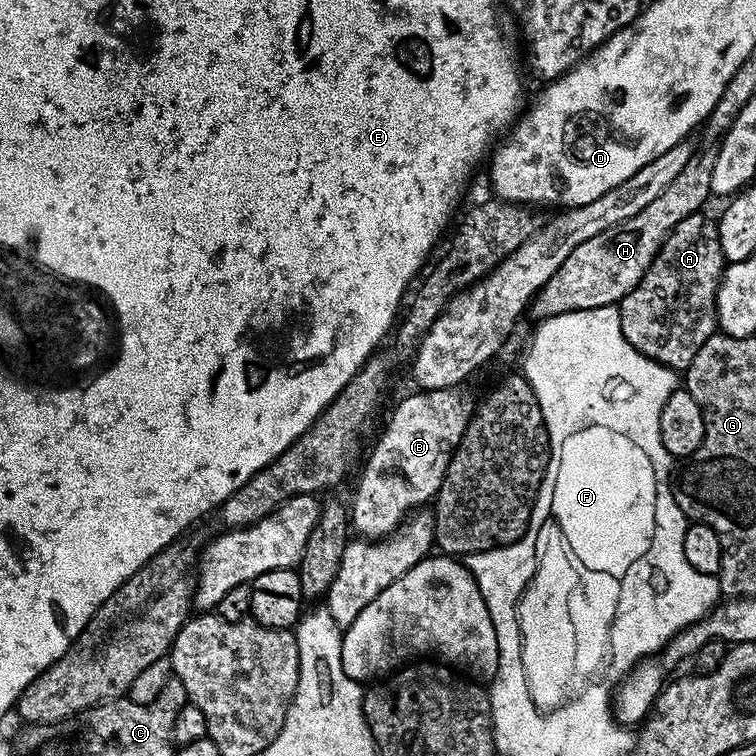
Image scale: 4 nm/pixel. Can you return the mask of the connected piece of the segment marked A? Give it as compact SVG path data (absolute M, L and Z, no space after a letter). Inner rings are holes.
M703 211L691 212L674 226L638 286L618 305L626 342L677 374L683 373L694 362L694 354L713 339L714 312L710 305L726 267L717 221L704 215ZM640 306L646 312L640 312Z

